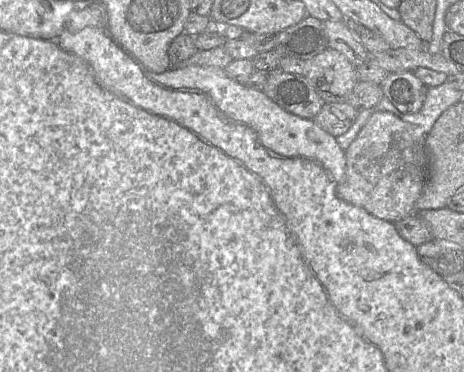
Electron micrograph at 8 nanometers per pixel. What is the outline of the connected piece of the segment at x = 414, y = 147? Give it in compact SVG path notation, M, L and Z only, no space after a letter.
M374 112L345 151L346 170L343 180L337 187L337 196L349 204L365 209L375 217L391 223L415 214L415 205L422 194L428 173L426 135L418 125L404 122L390 112Z

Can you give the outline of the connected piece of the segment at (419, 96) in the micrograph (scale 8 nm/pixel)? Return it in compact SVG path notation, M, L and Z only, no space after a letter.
M413 71L391 72L380 84L384 96L401 112L420 111L427 88Z

